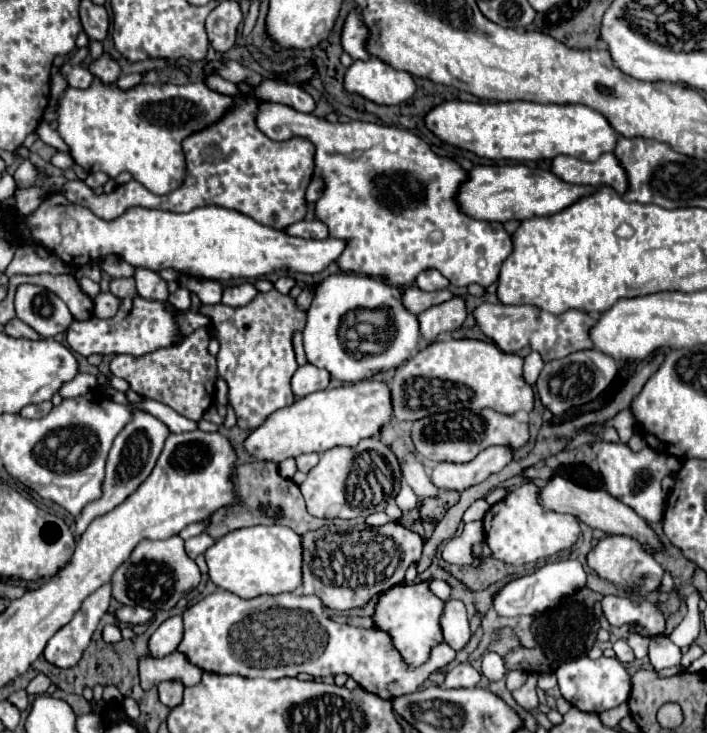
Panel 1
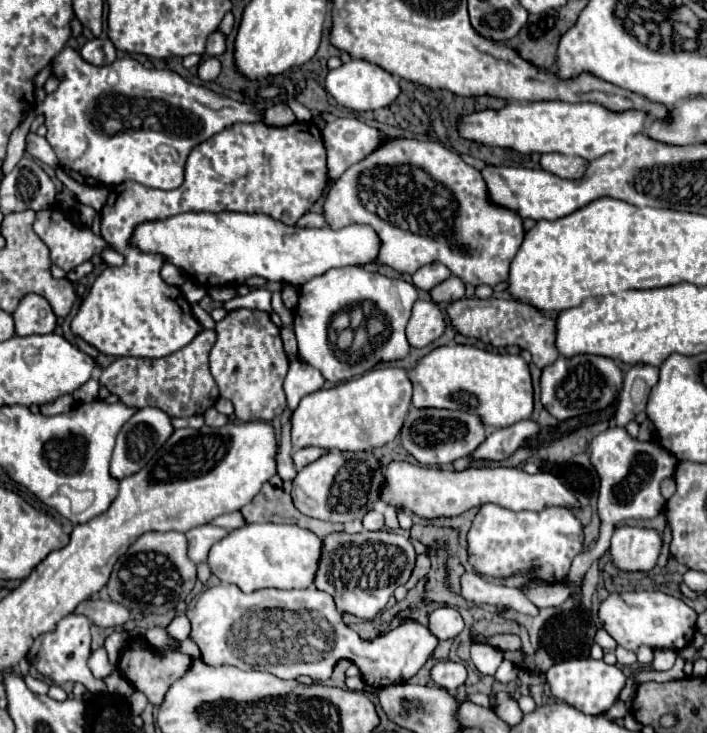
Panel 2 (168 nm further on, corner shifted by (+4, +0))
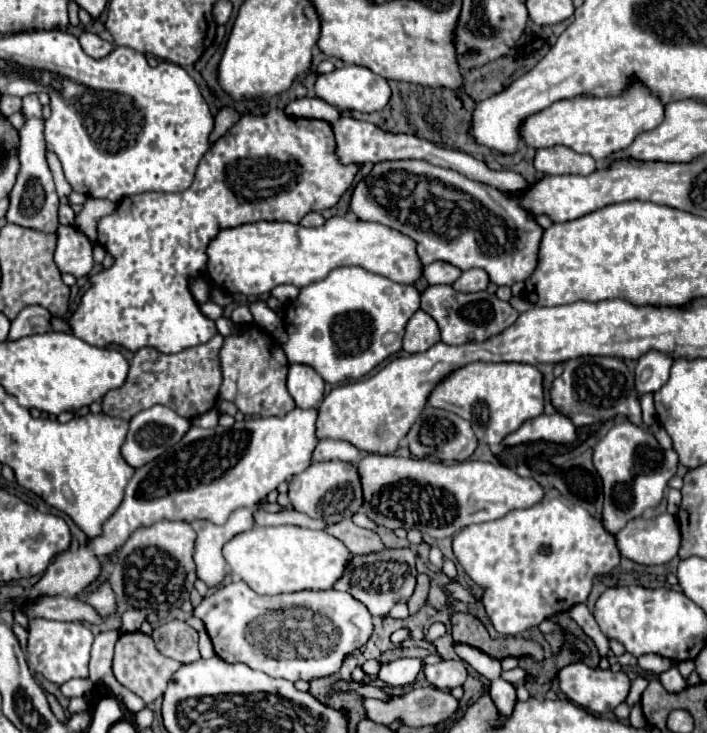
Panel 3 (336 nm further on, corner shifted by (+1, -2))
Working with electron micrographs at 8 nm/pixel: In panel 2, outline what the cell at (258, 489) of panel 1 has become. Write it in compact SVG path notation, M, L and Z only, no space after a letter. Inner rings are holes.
M269 482L263 484L261 492L241 508L241 514L247 524L251 522L281 522L281 524L295 524L305 530L311 530L319 538L331 534L331 532L361 532L363 526L359 520L347 522L347 524L333 524L333 522L323 522L315 518L307 518L301 514L291 500L291 494L287 494L283 488L275 488Z

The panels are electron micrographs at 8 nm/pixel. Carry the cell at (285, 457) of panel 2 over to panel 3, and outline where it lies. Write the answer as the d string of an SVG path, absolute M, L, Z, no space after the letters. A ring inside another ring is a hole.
M292 364L288 370L288 392L300 408L314 408L324 398L324 380L312 366Z

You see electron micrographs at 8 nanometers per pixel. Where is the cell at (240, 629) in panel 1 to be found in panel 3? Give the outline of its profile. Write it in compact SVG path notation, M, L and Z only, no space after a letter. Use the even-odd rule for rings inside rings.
M238 580L228 586L218 588L214 594L206 596L198 608L194 608L194 616L198 616L208 636L212 638L216 654L226 662L242 662L250 668L262 670L274 678L286 678L290 682L296 680L314 680L326 678L340 670L346 656L350 656L356 648L364 646L370 640L370 622L372 614L368 608L354 600L348 592L324 590L324 592L292 592L278 596L262 596L256 594L246 582Z

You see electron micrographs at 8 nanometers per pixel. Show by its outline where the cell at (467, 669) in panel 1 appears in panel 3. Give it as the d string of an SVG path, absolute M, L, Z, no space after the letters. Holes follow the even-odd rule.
M442 660L440 664L424 666L424 674L426 674L426 680L440 690L462 686L468 676L462 660Z

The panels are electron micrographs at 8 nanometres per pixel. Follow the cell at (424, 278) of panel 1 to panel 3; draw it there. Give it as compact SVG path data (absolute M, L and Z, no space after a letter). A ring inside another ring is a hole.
M432 262L424 268L424 280L428 284L454 284L460 274L462 270L448 262Z

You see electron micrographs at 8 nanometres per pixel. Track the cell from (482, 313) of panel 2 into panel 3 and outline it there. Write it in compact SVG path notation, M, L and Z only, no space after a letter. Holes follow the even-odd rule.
M436 284L436 286L426 286L420 298L422 298L420 310L424 310L436 320L440 328L440 340L450 346L466 344L466 342L484 342L486 338L500 334L518 318L518 312L508 302L502 302L496 294L490 292L462 294L462 292L454 292L452 286Z

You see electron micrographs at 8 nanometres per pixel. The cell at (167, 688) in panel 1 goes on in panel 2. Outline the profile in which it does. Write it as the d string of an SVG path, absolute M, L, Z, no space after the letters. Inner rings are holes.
M129 640L123 648L123 654L121 654L121 660L119 660L119 670L123 672L123 676L141 692L145 692L147 700L155 706L159 706L167 694L167 690L171 688L171 684L175 680L179 680L187 670L189 670L189 656L185 654L179 654L179 652L169 652L167 656L163 658L155 658L153 650L149 650L147 642L145 640Z

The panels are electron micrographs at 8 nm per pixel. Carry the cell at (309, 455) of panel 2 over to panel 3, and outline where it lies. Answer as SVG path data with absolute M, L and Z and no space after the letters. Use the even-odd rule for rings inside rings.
M320 440L314 450L314 462L322 460L342 460L342 462L354 462L358 460L360 450L354 448L350 442L344 440Z

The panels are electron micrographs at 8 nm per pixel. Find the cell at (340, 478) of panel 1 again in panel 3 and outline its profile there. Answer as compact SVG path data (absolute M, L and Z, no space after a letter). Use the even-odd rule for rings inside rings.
M340 460L314 462L288 482L288 496L294 510L308 514L310 518L322 518L330 524L346 520L362 506L362 488L360 488L356 464L348 464Z

